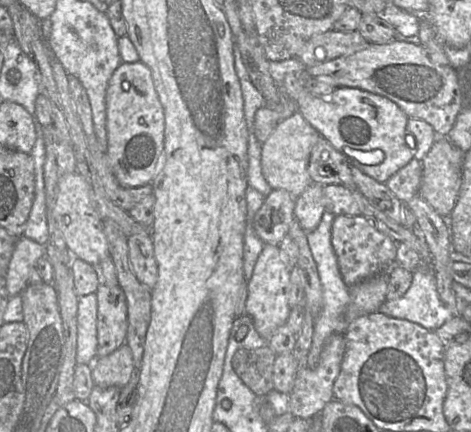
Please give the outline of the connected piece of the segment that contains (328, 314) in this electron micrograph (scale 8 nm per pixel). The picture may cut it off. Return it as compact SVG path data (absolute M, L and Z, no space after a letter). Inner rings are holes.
M325 211L318 227L311 232L307 232L308 243L317 265L323 296L322 307L315 319L313 342L308 355L307 365L309 368L317 366L322 349L329 337L334 333L344 333L346 328L343 315L350 302L350 287L346 285L342 278L331 242L332 224L335 216L335 214Z

